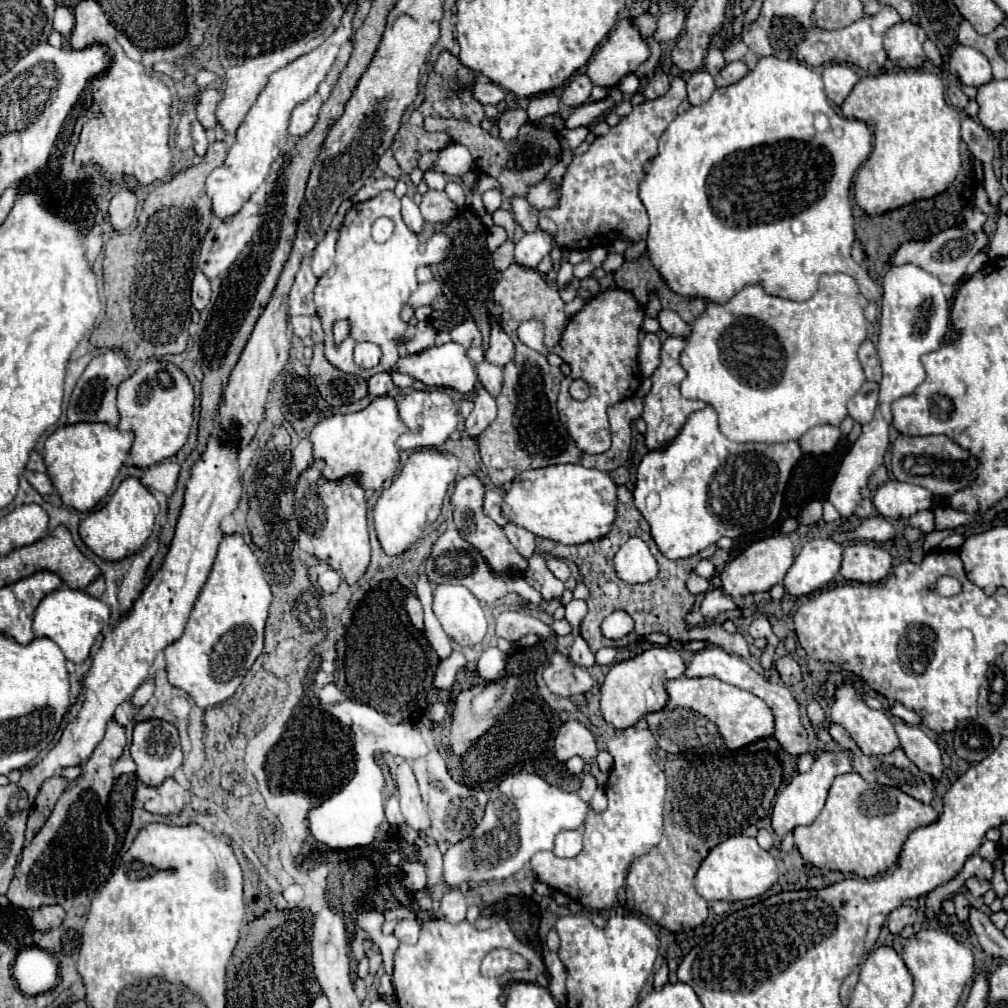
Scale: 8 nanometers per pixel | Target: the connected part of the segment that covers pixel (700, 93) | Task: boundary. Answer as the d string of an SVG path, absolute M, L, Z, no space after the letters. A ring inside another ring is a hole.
M696 70L690 78L688 78L688 100L690 104L698 106L704 104L712 92L716 90L714 86L714 78L706 72L706 70Z

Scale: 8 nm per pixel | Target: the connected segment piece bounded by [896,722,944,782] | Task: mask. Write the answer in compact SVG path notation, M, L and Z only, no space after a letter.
M904 722L896 724L896 734L900 738L900 746L906 752L906 756L926 774L930 774L936 782L942 778L942 756L940 748L934 740L926 736L926 732L920 726L908 726Z

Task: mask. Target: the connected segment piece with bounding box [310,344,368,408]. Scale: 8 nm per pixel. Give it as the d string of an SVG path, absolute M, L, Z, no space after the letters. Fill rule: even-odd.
M322 344L314 346L310 376L314 378L316 388L322 394L322 398L334 408L340 408L344 404L352 404L368 394L366 380L356 374L346 374L346 372L340 372L338 368L334 368L324 358Z

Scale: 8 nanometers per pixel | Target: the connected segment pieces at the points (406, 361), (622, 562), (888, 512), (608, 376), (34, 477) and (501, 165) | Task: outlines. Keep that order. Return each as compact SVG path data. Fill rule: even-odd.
M446 342L442 346L432 346L430 350L422 350L418 354L400 356L398 362L392 366L394 372L406 372L408 376L424 382L426 386L448 386L460 390L462 394L470 394L478 384L478 376L474 372L474 364L466 356L466 348L456 342Z
M630 538L616 552L614 570L618 578L622 578L622 582L640 584L652 580L658 573L658 566L646 542L642 542L640 538Z
M888 480L874 492L872 504L884 518L910 518L918 510L932 508L934 496L922 486Z
M608 288L594 296L576 316L570 318L562 340L550 350L544 346L544 324L540 320L522 322L518 328L518 338L532 350L540 354L556 352L566 364L570 364L572 374L562 380L558 394L558 418L568 430L576 446L586 454L602 454L610 448L610 426L608 426L608 406L632 398L640 386L642 374L638 368L638 334L642 328L644 310L634 300L634 296L620 288ZM582 378L590 386L590 396L586 400L574 400L568 394L572 380Z
M26 470L24 472L24 476L26 476L26 480L42 494L42 496L46 496L46 494L52 494L54 492L54 486L52 486L52 482L50 482L50 478L46 476L46 474L42 474L42 472L30 472L30 470Z
M426 118L424 122L426 130L434 132L434 130L444 130L454 142L466 146L476 162L476 166L480 170L486 170L490 176L494 176L500 186L502 186L502 192L506 198L510 196L526 196L528 192L528 186L530 184L538 184L546 178L546 174L550 172L550 168L560 160L560 142L556 138L554 132L550 130L540 130L536 128L532 122L524 124L520 130L518 130L518 136L510 142L502 142L502 138L498 136L492 136L490 132L466 122L466 120L444 120L444 118Z

